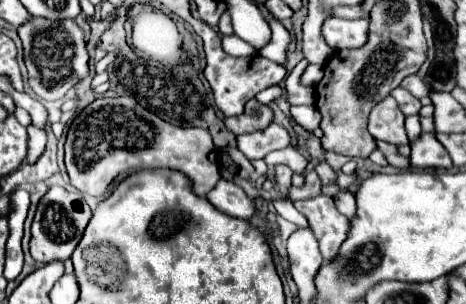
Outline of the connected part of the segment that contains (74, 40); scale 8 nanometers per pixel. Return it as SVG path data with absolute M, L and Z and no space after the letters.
M32 16L18 28L24 46L24 62L28 68L28 84L42 100L60 100L70 88L88 76L88 50L84 30L76 20L48 20Z

